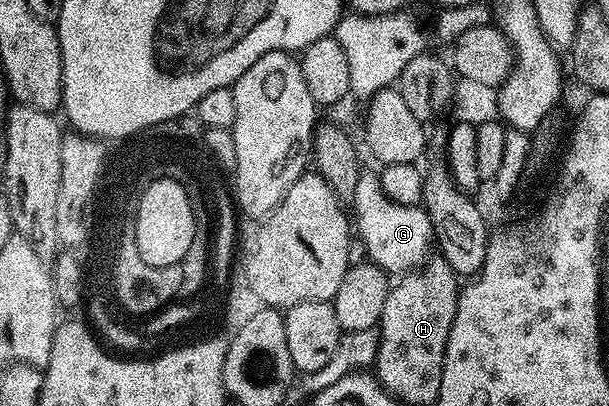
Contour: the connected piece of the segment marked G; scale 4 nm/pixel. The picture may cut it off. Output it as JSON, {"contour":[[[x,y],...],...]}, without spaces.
{"contour":[[[369,171],[358,174],[352,208],[352,221],[357,236],[358,233],[362,236],[362,245],[370,256],[367,258],[373,264],[379,265],[388,275],[412,273],[426,264],[432,253],[430,245],[432,249],[436,238],[425,208],[392,203],[392,199],[384,195],[381,176]]]}

